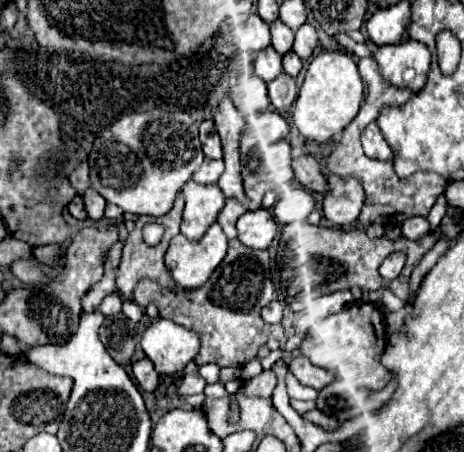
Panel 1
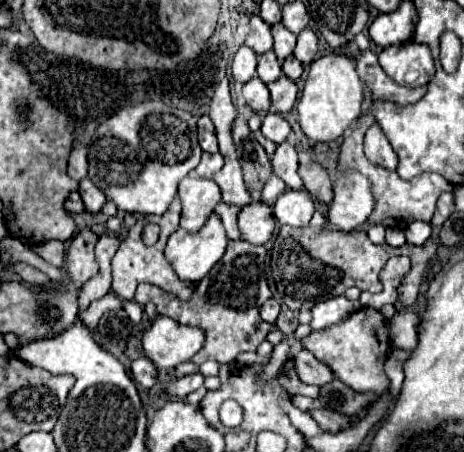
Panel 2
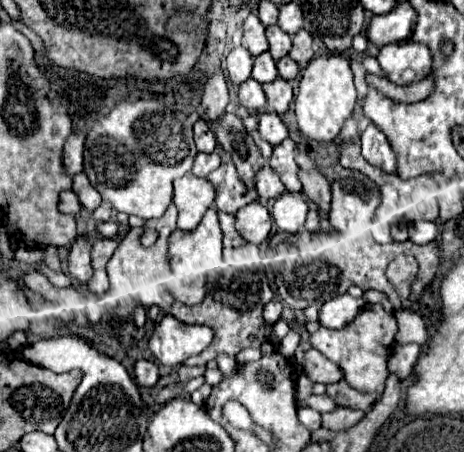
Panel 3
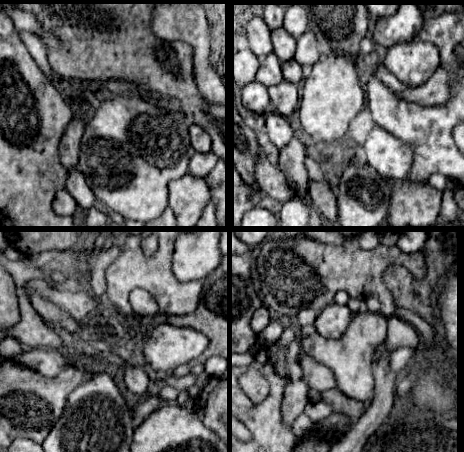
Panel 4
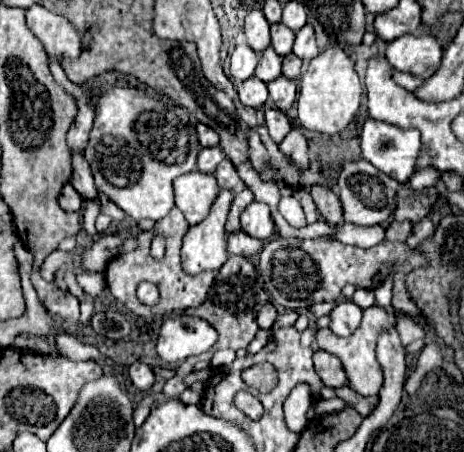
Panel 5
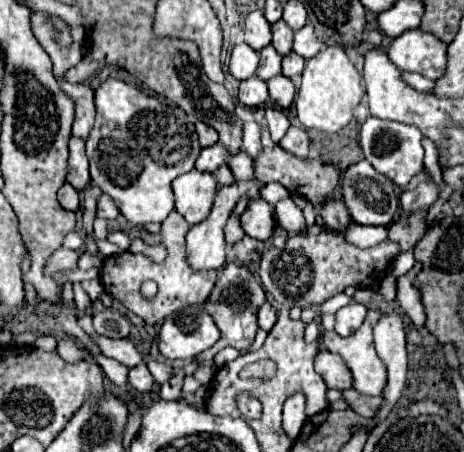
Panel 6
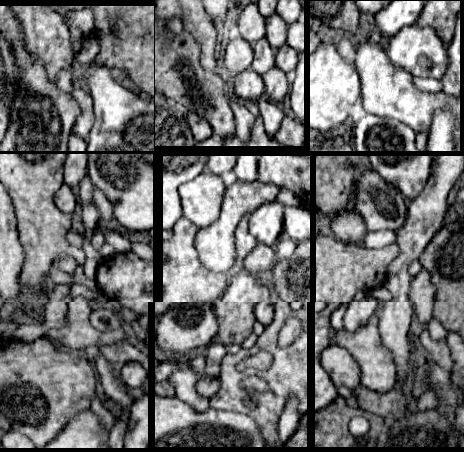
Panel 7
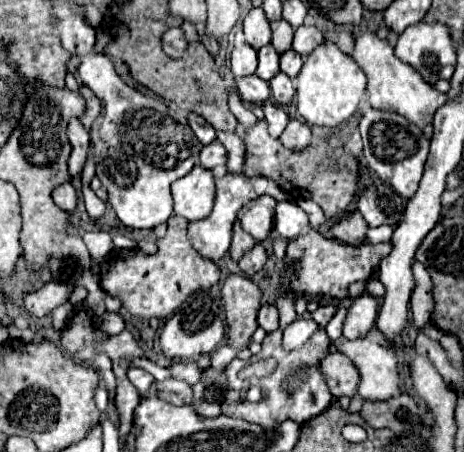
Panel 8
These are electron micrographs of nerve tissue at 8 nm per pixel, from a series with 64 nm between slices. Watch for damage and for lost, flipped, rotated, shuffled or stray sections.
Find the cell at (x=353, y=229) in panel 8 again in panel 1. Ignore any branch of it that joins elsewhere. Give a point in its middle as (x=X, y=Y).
(x=308, y=172)

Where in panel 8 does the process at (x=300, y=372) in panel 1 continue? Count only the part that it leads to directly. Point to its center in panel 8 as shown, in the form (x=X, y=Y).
(x=342, y=376)

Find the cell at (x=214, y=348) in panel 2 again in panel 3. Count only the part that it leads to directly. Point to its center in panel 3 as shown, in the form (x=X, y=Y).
(x=236, y=293)

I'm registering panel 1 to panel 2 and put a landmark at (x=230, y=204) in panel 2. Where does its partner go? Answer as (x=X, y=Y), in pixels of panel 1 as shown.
(x=232, y=208)

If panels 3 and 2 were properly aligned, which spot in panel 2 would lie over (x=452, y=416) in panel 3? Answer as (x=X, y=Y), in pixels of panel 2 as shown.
(x=448, y=417)

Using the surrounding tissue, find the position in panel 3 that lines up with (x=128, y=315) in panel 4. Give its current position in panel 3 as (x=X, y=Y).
(x=138, y=307)

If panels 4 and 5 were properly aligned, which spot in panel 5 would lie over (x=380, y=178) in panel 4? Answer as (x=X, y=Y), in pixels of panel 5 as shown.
(x=379, y=173)

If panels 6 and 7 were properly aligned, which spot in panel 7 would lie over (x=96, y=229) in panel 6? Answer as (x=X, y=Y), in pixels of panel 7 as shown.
(x=94, y=232)

